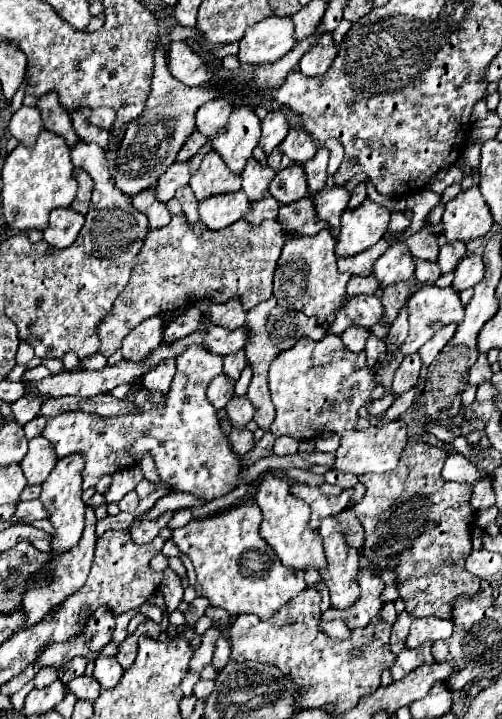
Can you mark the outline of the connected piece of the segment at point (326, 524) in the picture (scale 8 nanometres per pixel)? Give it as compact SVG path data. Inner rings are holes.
M336 516L322 520L318 534L324 540L328 560L328 566L324 572L320 572L320 576L330 588L332 608L350 608L358 600L358 584L354 578L360 570L360 552L346 544Z

